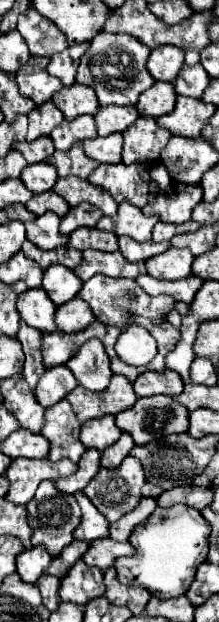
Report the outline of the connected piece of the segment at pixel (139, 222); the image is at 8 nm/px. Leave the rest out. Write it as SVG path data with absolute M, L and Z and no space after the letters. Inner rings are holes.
M123 201L115 217L101 217L97 223L99 231L111 231L115 235L127 235L135 241L149 241L151 229L157 223L157 217L145 217L139 207Z

